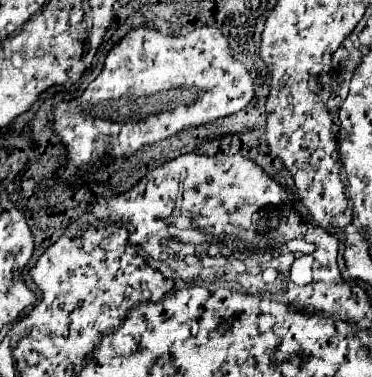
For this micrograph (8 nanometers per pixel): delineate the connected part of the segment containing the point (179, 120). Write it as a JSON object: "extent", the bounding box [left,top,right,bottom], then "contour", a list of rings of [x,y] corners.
{"extent":[53,27,255,181],"contour":[[[145,27],[135,29],[135,31],[131,31],[119,45],[115,45],[115,47],[111,49],[111,53],[109,53],[107,59],[105,59],[105,67],[103,67],[101,75],[87,87],[87,91],[85,91],[79,99],[73,99],[73,101],[69,101],[69,103],[63,101],[63,103],[55,105],[55,109],[53,109],[53,113],[55,113],[55,125],[53,125],[53,129],[59,133],[61,143],[63,143],[65,149],[67,149],[67,159],[69,159],[69,163],[59,171],[59,179],[63,179],[63,181],[75,181],[75,171],[87,171],[89,165],[91,165],[93,161],[101,159],[103,155],[125,157],[125,155],[135,153],[135,151],[141,149],[143,145],[151,145],[151,143],[163,141],[163,139],[167,139],[167,137],[179,133],[179,131],[183,131],[183,129],[187,129],[187,127],[191,127],[191,125],[205,125],[205,123],[211,123],[211,121],[215,121],[215,119],[219,119],[219,117],[233,115],[233,113],[245,109],[245,107],[251,103],[253,97],[255,97],[255,81],[253,81],[253,75],[249,73],[249,69],[247,69],[241,61],[235,59],[233,49],[229,47],[227,39],[221,35],[221,31],[219,31],[217,27],[197,27],[197,29],[193,29],[189,35],[179,35],[179,37],[163,37],[163,35],[157,35],[157,31],[145,29]]]}

